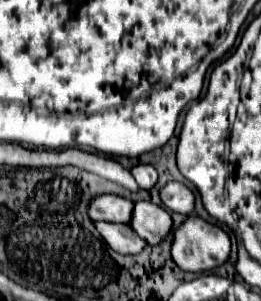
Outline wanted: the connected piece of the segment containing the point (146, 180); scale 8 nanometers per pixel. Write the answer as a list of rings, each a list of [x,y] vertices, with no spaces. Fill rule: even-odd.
[[[140,163],[140,165],[132,167],[132,175],[134,175],[140,189],[152,189],[158,181],[156,169],[152,165],[146,165],[146,163]]]

